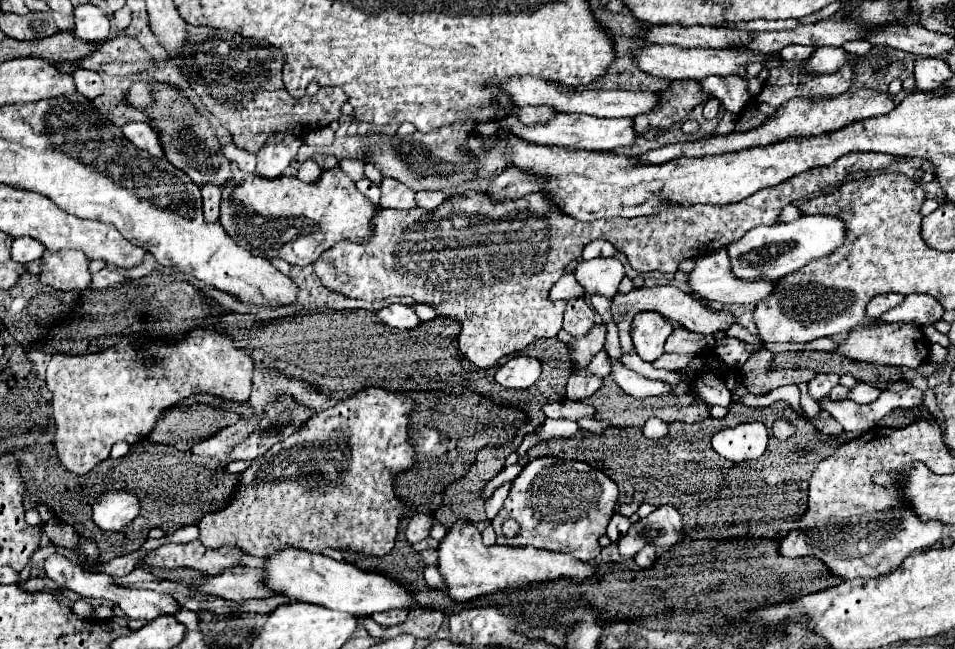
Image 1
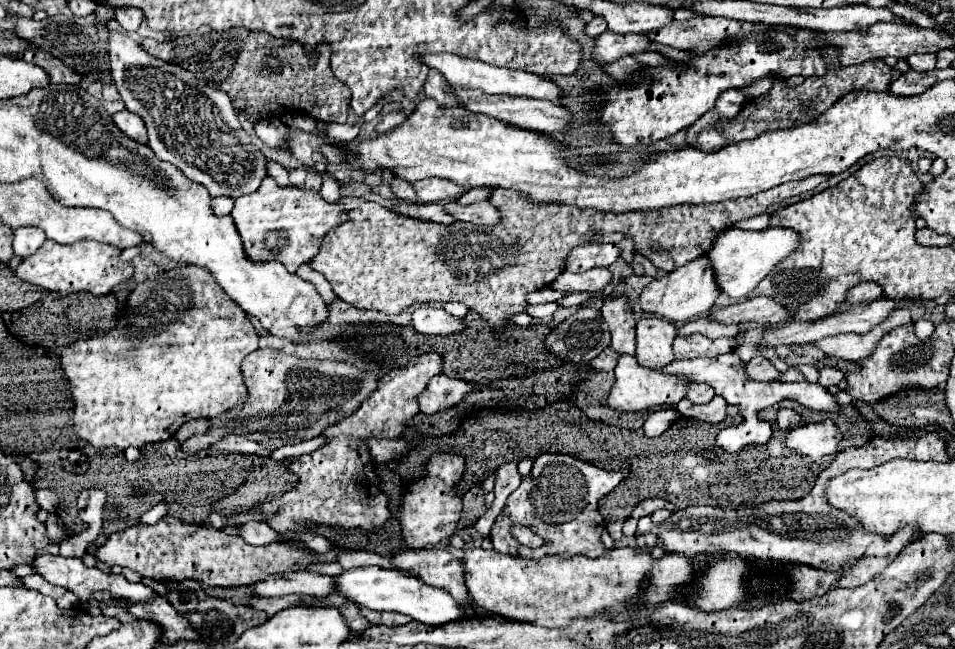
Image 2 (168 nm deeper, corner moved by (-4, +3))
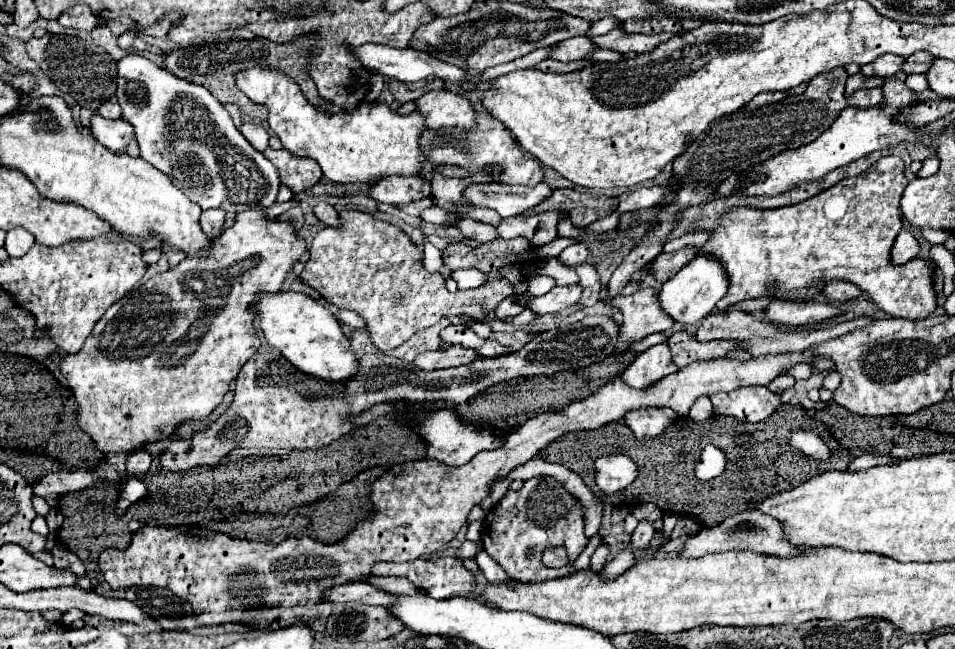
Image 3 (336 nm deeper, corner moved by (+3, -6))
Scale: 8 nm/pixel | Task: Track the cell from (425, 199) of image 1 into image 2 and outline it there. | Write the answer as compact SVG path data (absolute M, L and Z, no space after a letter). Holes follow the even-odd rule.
M490 200L472 204L472 206L460 206L458 202L450 202L450 204L446 204L446 210L452 216L456 216L458 220L478 224L478 226L482 226L482 224L498 224L502 220L500 210Z

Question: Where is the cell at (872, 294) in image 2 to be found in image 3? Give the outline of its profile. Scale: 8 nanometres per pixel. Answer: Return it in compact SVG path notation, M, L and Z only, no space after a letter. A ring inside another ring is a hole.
M833 281L831 285L825 285L823 293L833 303L847 303L847 301L859 299L863 291L857 285L851 285L851 283L845 283L845 281Z

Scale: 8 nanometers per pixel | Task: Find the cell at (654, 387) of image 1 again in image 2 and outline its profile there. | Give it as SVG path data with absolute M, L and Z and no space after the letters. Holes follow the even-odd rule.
M690 384L688 390L688 400L694 404L708 404L714 398L714 388L710 388L708 384Z

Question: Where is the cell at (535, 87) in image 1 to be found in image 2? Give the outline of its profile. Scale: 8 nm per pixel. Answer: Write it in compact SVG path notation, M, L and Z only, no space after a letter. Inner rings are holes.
M424 54L420 56L420 60L428 66L428 68L436 68L440 74L444 74L444 78L454 84L454 86L462 86L462 88L480 88L484 92L490 94L512 94L512 96L528 96L528 98L538 98L538 100L548 100L554 104L560 104L560 88L552 82L546 80L538 74L530 74L524 70L508 70L508 68L498 68L498 66L490 66L484 64L482 60L472 60L472 58L464 58L464 56L454 56L454 54Z

